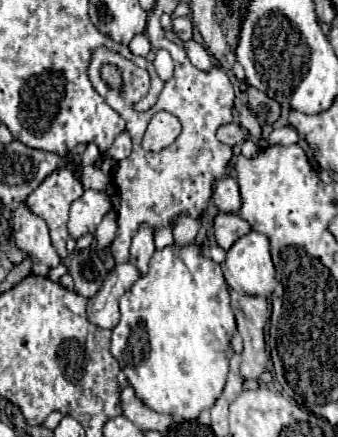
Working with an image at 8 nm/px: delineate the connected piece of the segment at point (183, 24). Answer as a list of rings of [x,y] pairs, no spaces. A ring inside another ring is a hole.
[[[174,17],[172,27],[174,27],[174,33],[180,41],[190,41],[192,39],[192,21],[190,21],[190,17]]]

